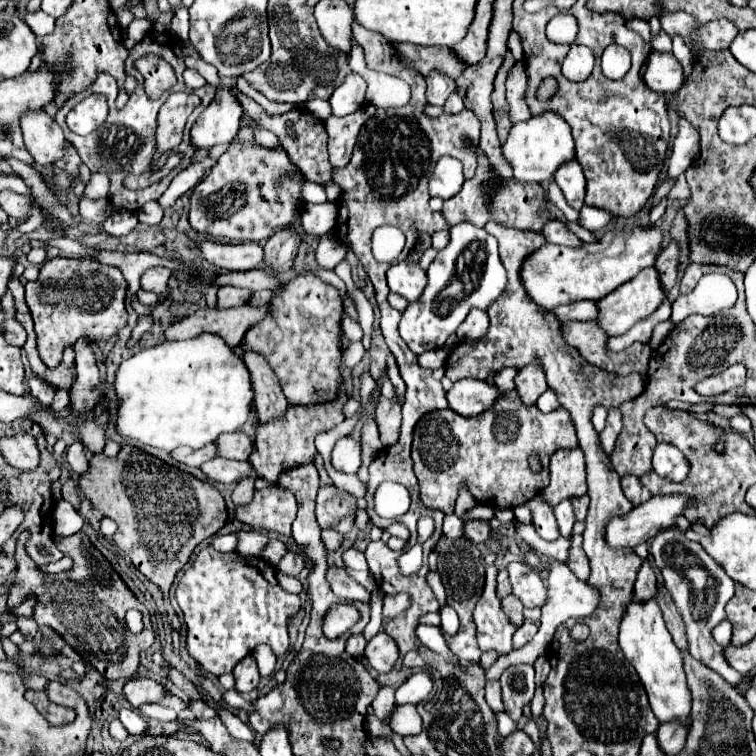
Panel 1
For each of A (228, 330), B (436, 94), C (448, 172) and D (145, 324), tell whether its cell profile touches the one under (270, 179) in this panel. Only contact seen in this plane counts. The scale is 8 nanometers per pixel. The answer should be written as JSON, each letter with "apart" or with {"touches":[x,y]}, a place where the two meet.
{"A":"apart","B":"apart","C":"apart","D":"apart"}

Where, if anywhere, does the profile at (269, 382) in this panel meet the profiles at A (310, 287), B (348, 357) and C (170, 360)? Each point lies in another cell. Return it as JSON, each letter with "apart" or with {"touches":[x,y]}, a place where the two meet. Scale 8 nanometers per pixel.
{"A":{"touches":[271,369]},"B":"apart","C":{"touches":[250,379]}}

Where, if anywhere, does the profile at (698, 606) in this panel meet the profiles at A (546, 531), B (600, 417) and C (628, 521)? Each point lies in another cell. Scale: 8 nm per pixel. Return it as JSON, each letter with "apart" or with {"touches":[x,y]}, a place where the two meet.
{"A":"apart","B":"apart","C":{"touches":[659,532]}}

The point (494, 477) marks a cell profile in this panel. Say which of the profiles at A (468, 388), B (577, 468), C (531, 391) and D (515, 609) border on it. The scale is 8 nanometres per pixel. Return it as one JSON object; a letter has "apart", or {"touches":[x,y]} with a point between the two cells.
{"A":{"touches":[477,414]},"B":{"touches":[555,452]},"C":{"touches":[522,399]},"D":"apart"}

